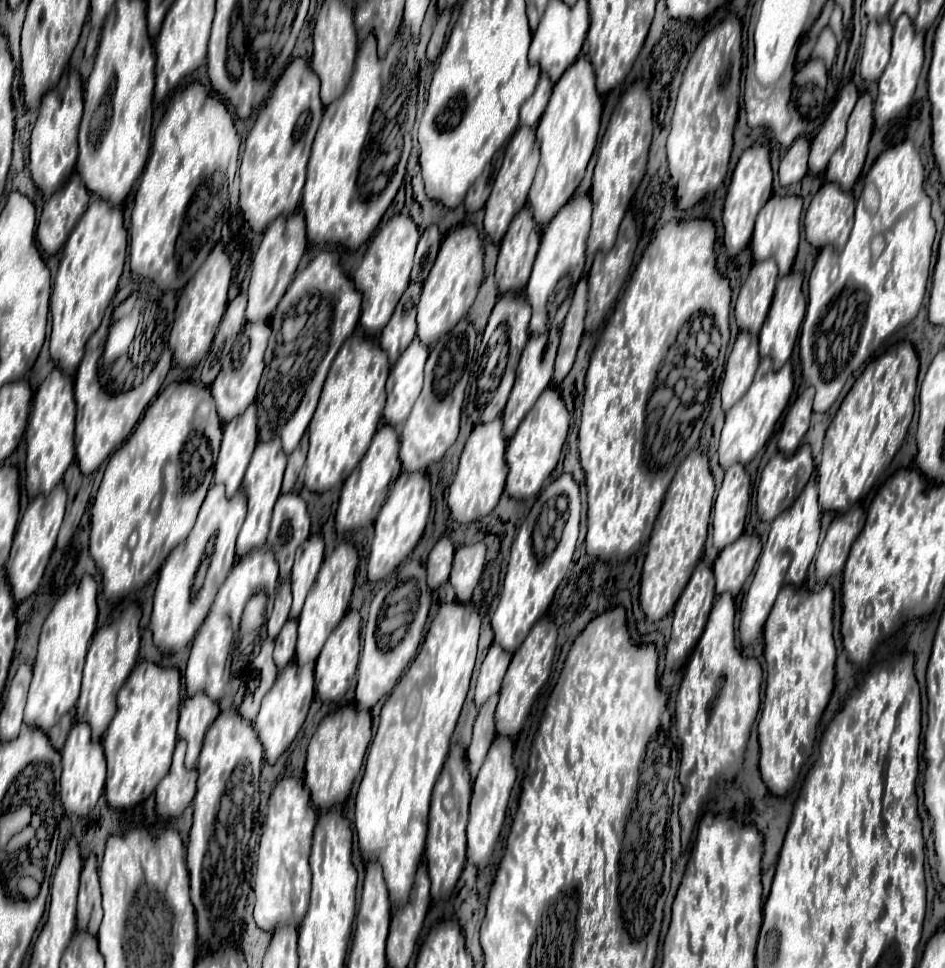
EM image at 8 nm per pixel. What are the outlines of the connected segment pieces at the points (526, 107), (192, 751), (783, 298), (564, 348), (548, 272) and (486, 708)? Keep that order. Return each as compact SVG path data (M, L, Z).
M540 73L536 91L532 93L532 97L520 109L520 125L536 127L540 115L546 109L546 103L550 99L550 93L552 93L552 81L548 81L548 77L544 77L544 73Z
M196 693L196 697L186 697L180 707L178 721L178 737L186 739L186 767L194 767L198 761L198 753L202 749L202 739L216 719L220 707L216 701L206 697L204 693Z
M788 273L788 277L780 277L776 283L776 293L772 299L772 307L768 311L768 317L762 325L760 331L760 357L770 357L774 361L774 367L780 369L794 347L794 341L798 337L802 319L804 319L804 311L806 311L806 299L802 293L802 273Z
M582 277L574 289L572 305L568 309L568 315L562 325L562 335L560 335L560 349L556 357L556 371L554 371L554 383L562 383L562 379L568 375L578 345L580 337L584 333L584 317L586 317L586 295L588 295L588 281Z
M574 195L572 201L568 201L568 205L564 205L560 209L560 213L556 213L556 217L552 217L552 221L544 227L542 231L542 243L534 261L534 269L530 275L530 281L526 285L526 297L530 301L532 307L532 319L530 319L530 331L532 333L540 333L546 329L548 323L548 297L554 291L556 283L569 275L578 276L583 273L586 261L586 239L590 231L590 215L592 215L592 203L588 195Z
M490 697L482 707L480 707L480 713L476 717L476 723L474 723L474 731L472 731L472 743L468 747L468 765L470 765L470 775L472 779L476 777L488 749L490 749L490 743L496 735L496 725L494 725L494 709L496 709L496 703L498 703L498 697Z

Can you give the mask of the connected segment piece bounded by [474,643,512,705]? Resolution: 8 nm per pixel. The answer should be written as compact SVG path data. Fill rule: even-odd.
M496 643L490 645L488 655L482 661L478 681L476 681L476 697L474 697L476 705L482 705L490 695L500 691L500 683L508 669L510 659L512 659L512 655L506 653L504 649L500 649L500 645L496 645Z

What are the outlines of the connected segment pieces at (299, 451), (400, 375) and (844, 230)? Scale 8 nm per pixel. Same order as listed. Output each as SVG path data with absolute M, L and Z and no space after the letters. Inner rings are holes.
M304 435L300 445L288 455L288 465L286 465L286 473L284 473L282 491L290 491L294 487L294 481L296 481L296 477L298 477L302 465L304 465L306 453L308 453L308 435Z
M418 337L404 349L400 361L390 369L386 381L386 407L384 407L384 421L402 429L416 397L422 389L424 377L424 363L428 357L428 345L424 345Z
M824 183L820 191L812 197L812 203L806 211L806 239L814 247L832 245L834 249L842 249L854 217L854 195L844 193L838 185Z

